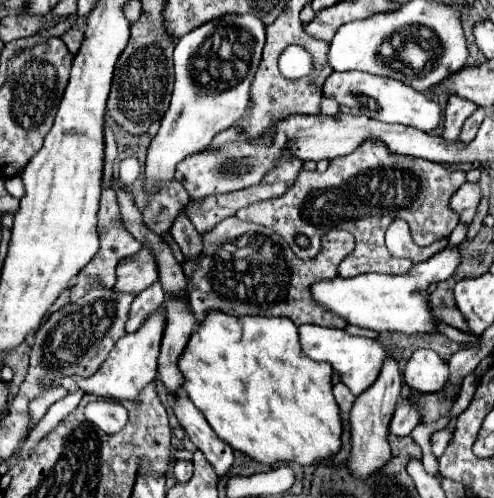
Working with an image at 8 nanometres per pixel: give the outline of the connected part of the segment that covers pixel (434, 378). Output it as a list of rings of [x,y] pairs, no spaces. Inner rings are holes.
[[[419,348],[407,360],[403,380],[411,390],[417,392],[439,390],[447,384],[447,364],[439,358],[437,352]]]

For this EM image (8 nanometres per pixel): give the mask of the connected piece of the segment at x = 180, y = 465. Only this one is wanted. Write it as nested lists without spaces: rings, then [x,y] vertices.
[[[177,460],[175,462],[175,478],[179,482],[189,480],[191,478],[191,472],[193,472],[193,464],[191,462],[187,462],[187,460]]]

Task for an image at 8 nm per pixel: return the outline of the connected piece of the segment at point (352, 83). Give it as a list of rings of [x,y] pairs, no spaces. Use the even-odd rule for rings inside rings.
[[[359,70],[333,72],[323,84],[323,96],[333,98],[343,108],[359,110],[359,114],[365,114],[369,118],[413,126],[423,132],[431,132],[433,128],[439,126],[439,120],[441,120],[441,108],[433,100],[429,100],[425,94],[413,90],[411,86],[399,80],[369,74],[369,72],[359,72]]]

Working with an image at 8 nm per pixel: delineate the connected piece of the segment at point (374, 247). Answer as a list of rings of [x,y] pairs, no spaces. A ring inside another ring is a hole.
[[[365,140],[355,152],[331,160],[329,168],[323,174],[301,170],[295,184],[283,196],[273,198],[273,200],[255,202],[247,208],[241,208],[235,216],[243,222],[261,224],[261,226],[267,226],[267,228],[275,230],[279,236],[283,236],[283,240],[291,246],[291,250],[299,258],[313,258],[315,254],[319,254],[321,252],[321,236],[325,232],[329,232],[331,228],[341,228],[341,230],[353,232],[357,246],[339,264],[339,276],[359,276],[359,274],[367,274],[367,272],[407,274],[411,270],[413,262],[405,260],[405,258],[393,258],[387,252],[385,230],[389,228],[391,222],[401,218],[409,224],[411,236],[413,236],[415,244],[419,244],[419,246],[429,246],[437,238],[449,236],[459,222],[459,214],[455,210],[451,210],[449,200],[455,194],[455,190],[465,182],[465,174],[467,172],[461,170],[461,168],[453,168],[453,166],[445,166],[445,164],[437,164],[437,162],[429,162],[429,160],[413,158],[413,156],[399,156],[399,154],[391,152],[381,140]],[[299,232],[305,234],[311,240],[309,248],[299,248],[295,244],[293,236],[299,234]]]

